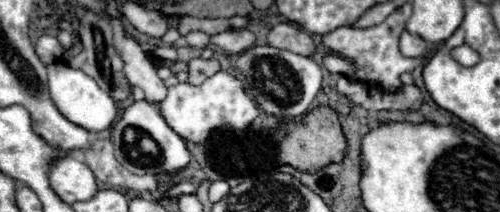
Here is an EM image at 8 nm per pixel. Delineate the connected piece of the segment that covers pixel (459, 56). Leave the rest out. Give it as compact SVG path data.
M457 46L451 50L451 56L461 64L461 66L475 66L479 62L479 56L475 50L471 50L469 46Z

